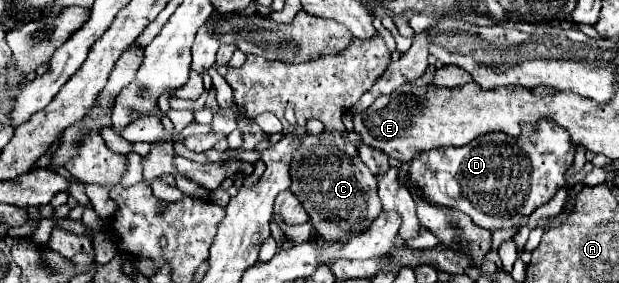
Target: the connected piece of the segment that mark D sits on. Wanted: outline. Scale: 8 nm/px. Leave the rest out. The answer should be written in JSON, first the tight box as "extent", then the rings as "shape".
{"extent":[408,119,576,229],"shape":[[[542,119],[534,133],[530,125],[524,125],[524,133],[518,139],[492,133],[464,147],[420,153],[410,161],[408,173],[428,201],[470,215],[470,219],[484,229],[510,229],[520,217],[548,203],[552,195],[566,185],[564,171],[572,165],[574,151],[576,147],[570,145],[570,135],[560,125]]]}

